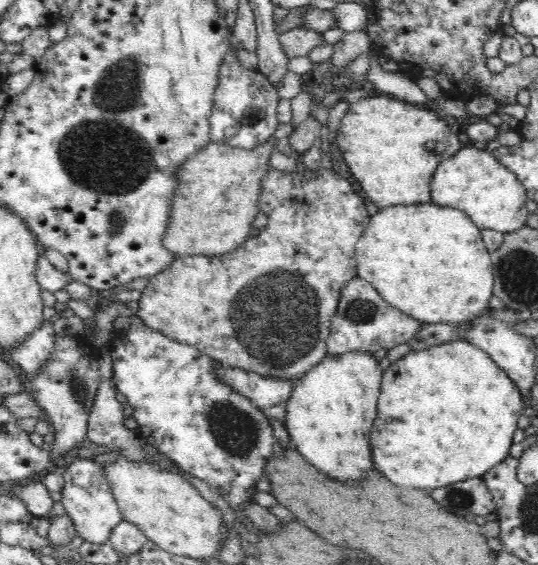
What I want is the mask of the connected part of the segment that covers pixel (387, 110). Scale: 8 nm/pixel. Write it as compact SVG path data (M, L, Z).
M377 94L349 104L333 141L338 145L349 172L360 184L370 203L383 209L431 202L431 180L438 165L454 156L466 144L463 134L456 136L454 132L448 120L438 117L434 109L420 109L394 96Z

